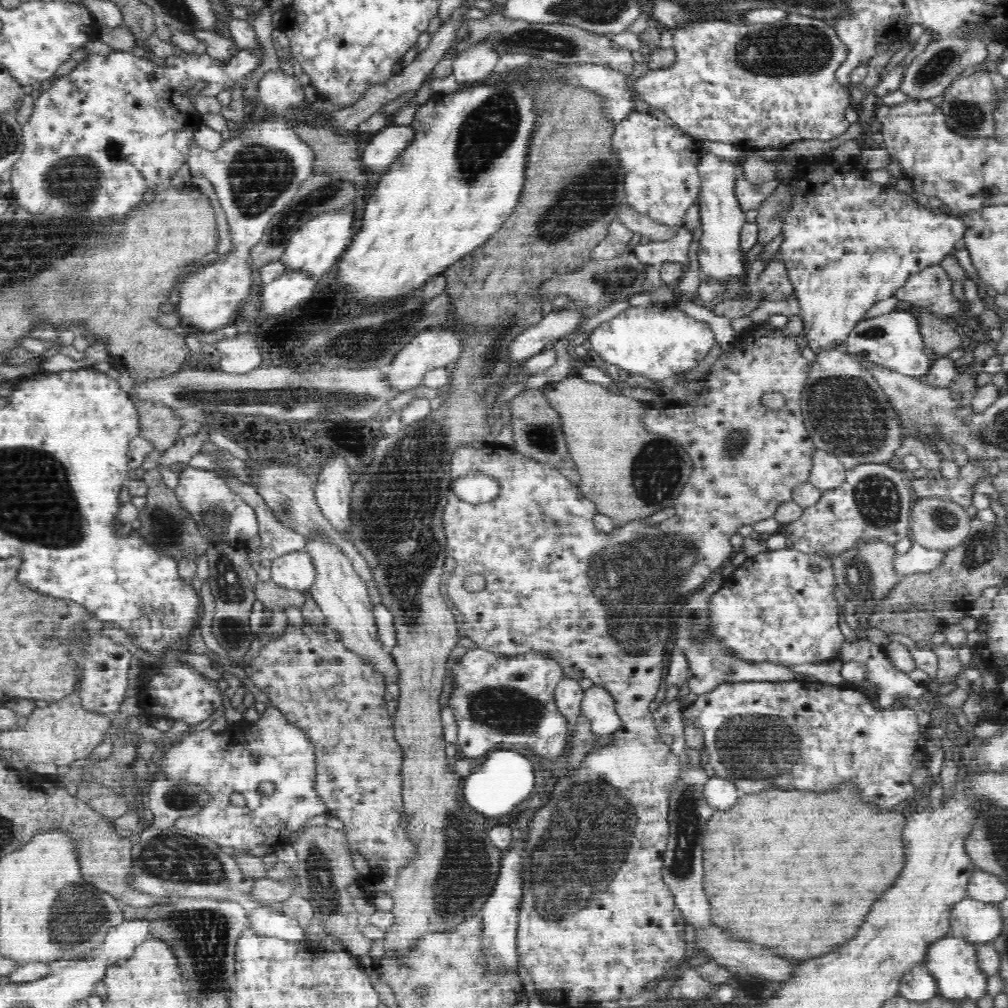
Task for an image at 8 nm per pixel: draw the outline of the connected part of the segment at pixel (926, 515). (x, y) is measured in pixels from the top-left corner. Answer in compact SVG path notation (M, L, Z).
M940 498L918 499L910 514L915 543L936 550L956 549L970 533L971 516L956 502Z

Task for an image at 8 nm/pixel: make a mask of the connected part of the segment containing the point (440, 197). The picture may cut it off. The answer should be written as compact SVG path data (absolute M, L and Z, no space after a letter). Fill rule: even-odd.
M520 81L498 82L498 84L492 85L478 82L477 84L469 85L467 88L462 85L462 88L456 92L434 95L417 109L413 116L416 130L414 140L393 161L388 170L378 177L373 188L364 193L364 198L368 198L368 202L366 202L364 218L362 218L362 228L354 236L354 242L350 242L346 246L344 258L338 260L340 261L338 280L356 298L360 298L366 304L392 302L394 298L398 300L398 298L410 294L414 288L424 286L424 282L430 276L438 276L440 272L445 272L450 264L454 265L456 260L460 260L464 254L468 254L474 248L478 248L480 244L484 244L496 230L500 230L500 226L504 224L504 218L508 218L508 214L512 214L512 206L516 206L516 198L520 198L521 186L524 183L525 154L527 153L530 134L534 130L534 122L536 122L532 108L533 98L534 95L528 93L528 90L524 89L524 85L520 85Z

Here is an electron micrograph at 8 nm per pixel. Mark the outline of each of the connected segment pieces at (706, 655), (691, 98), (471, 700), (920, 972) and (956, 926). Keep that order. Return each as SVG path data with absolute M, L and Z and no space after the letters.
M715 571L709 578L709 582L696 591L690 598L685 599L684 604L680 606L678 616L672 620L676 622L674 626L674 634L676 634L676 644L682 648L688 664L689 671L693 675L689 677L689 690L697 695L703 695L712 692L716 686L731 682L752 682L752 681L768 681L768 682L784 682L794 681L795 671L790 670L787 666L773 662L750 662L737 660L734 656L729 656L727 650L717 642L717 638L713 638L707 630L707 619L709 616L709 603L713 594L723 585L724 578L721 571Z
M788 14L786 18L774 22L773 24L751 24L751 23L746 23L746 24L740 24L738 21L729 21L729 22L724 22L723 19L713 19L712 21L708 22L700 22L698 25L694 26L686 26L686 28L683 28L682 30L676 30L674 32L674 38L673 38L673 48L674 48L674 53L676 53L676 62L672 64L672 66L668 66L668 68L664 68L662 70L656 70L656 69L650 69L648 72L646 72L644 75L641 77L637 78L635 80L635 84L633 88L635 88L635 92L639 94L640 98L644 100L644 102L648 103L649 106L662 110L668 118L671 118L672 121L674 121L674 124L678 126L678 129L682 131L682 133L686 133L686 135L690 135L692 139L694 139L697 143L703 142L703 141L712 141L712 142L725 142L726 144L733 144L740 150L757 150L761 148L766 148L766 147L775 147L775 148L784 148L784 146L791 144L796 141L803 141L803 140L820 140L820 141L828 141L835 139L839 137L842 134L845 134L847 129L850 126L850 123L848 120L846 120L846 117L844 117L845 110L848 108L848 106L851 106L851 97L849 94L849 91L847 90L847 87L842 86L838 81L837 78L835 77L836 70L839 69L840 66L844 64L848 60L848 48L844 46L844 43L842 40L839 38L839 34L837 34L835 28L833 28L832 24L830 22L826 22L823 19L818 19L818 18L811 18L811 17L804 17L801 15L796 15L796 14Z
M483 648L470 649L454 668L458 688L452 694L452 714L456 718L457 742L464 756L476 758L486 756L492 750L502 750L520 746L524 750L532 750L536 756L556 760L566 748L566 719L555 703L555 688L564 678L559 662L544 651L525 651L522 656L496 656L492 651Z
M918 963L905 972L898 994L908 1001L924 1002L939 995L939 989L925 964Z
M966 897L956 902L950 918L950 934L970 943L984 944L1000 936L1003 915L997 903Z

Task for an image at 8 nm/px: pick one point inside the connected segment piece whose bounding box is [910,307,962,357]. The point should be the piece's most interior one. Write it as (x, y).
(938, 335)

